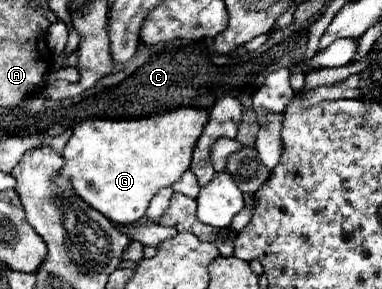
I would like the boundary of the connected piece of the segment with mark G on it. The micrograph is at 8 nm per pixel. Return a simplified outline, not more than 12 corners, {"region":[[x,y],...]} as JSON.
{"region":[[208,112],[84,120],[62,152],[78,196],[134,224],[190,168]]}

